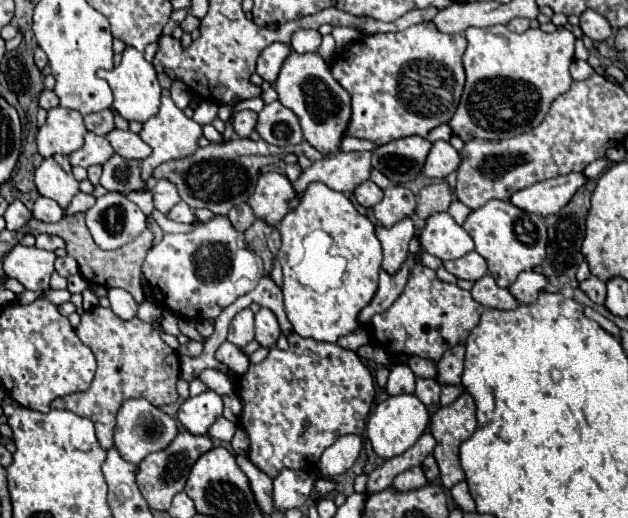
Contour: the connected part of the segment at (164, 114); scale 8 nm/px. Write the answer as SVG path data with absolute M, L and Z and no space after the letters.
M163 96L161 98L161 108L159 108L159 114L149 118L147 122L143 122L143 128L139 132L139 138L151 146L151 156L147 156L145 160L141 160L141 170L143 170L143 176L145 176L145 182L149 184L149 188L155 184L155 178L153 178L153 170L163 164L163 162L169 162L169 160L179 160L179 158L187 158L191 156L199 144L197 140L203 136L201 132L201 126L193 120L193 118L187 118L183 114L183 110L179 110L173 100L169 96Z

